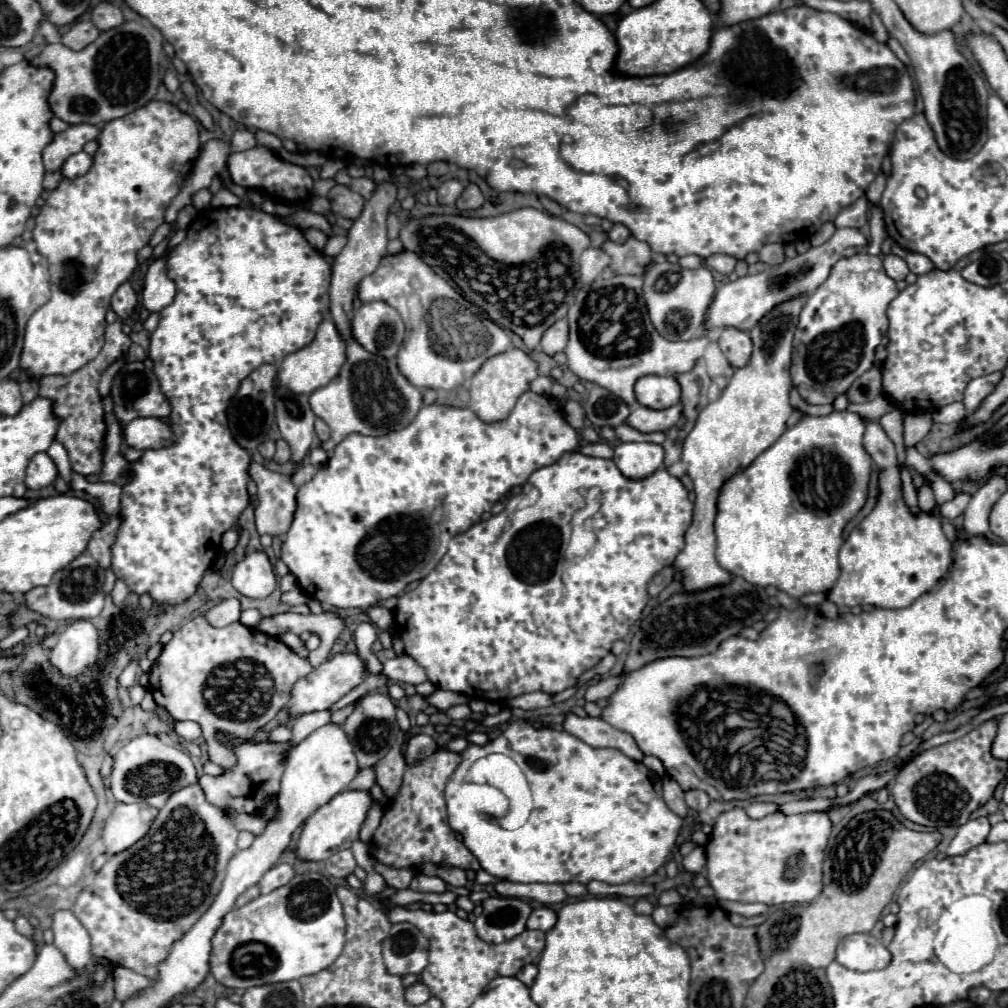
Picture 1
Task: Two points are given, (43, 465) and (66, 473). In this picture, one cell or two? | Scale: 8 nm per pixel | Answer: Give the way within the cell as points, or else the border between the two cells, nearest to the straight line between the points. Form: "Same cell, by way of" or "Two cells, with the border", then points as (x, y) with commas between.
Two cells, with the border (46, 452), (52, 458), (52, 461), (54, 461), (54, 463), (56, 464), (59, 476)

